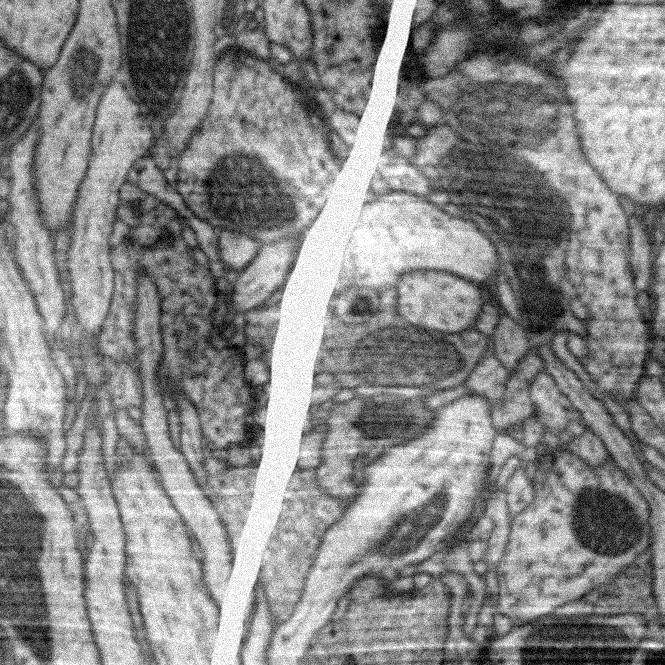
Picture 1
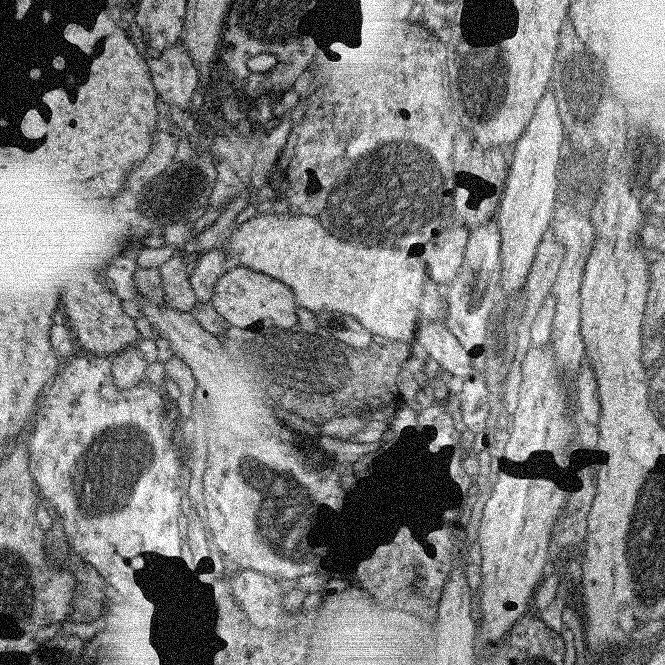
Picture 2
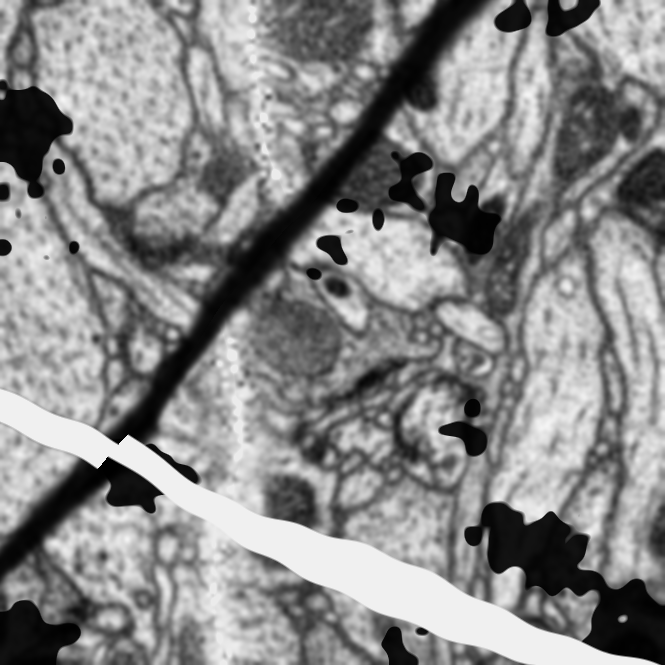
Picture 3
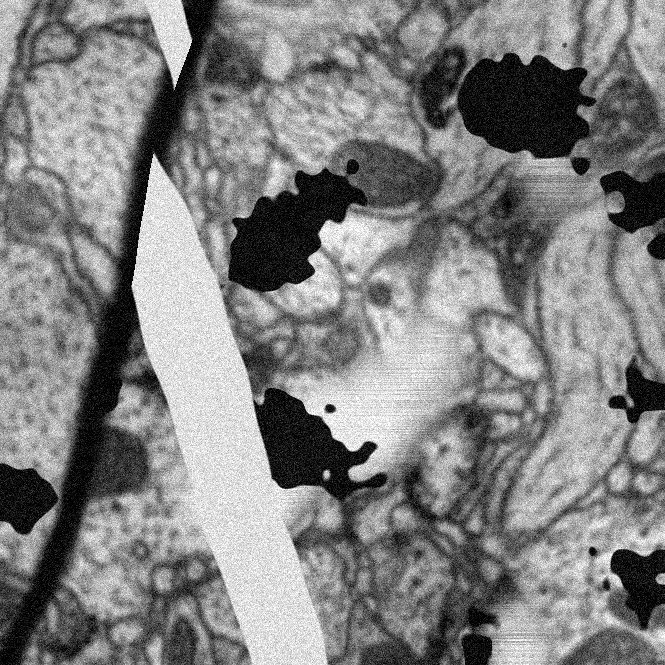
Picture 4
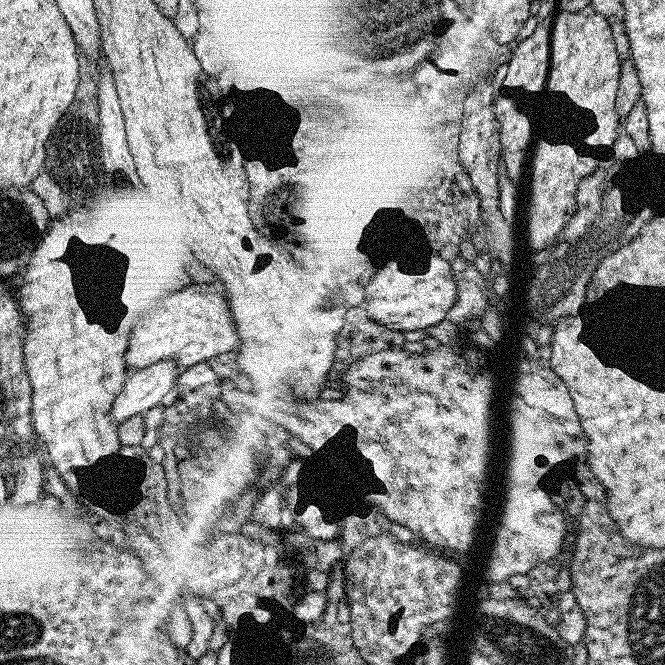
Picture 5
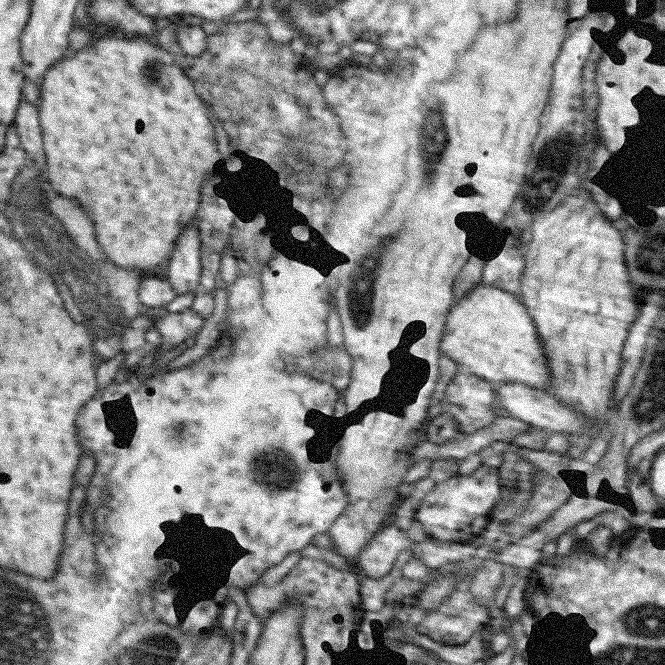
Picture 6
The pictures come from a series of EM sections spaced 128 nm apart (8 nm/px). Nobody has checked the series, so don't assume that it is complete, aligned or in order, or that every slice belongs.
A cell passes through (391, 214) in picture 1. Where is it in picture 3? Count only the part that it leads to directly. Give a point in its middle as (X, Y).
(401, 262)

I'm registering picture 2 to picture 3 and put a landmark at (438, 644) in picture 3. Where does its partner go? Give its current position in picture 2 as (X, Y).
(466, 601)

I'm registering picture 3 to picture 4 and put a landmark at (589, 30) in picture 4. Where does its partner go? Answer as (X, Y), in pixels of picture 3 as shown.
(537, 23)

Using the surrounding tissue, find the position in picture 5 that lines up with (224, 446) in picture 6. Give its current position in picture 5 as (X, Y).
(474, 426)

